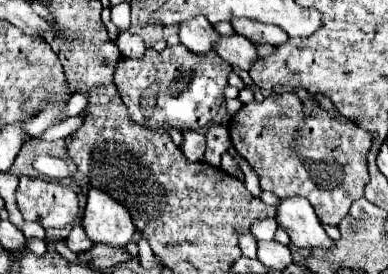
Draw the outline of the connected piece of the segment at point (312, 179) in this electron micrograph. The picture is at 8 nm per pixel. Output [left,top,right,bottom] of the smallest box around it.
[229,92,371,226]

